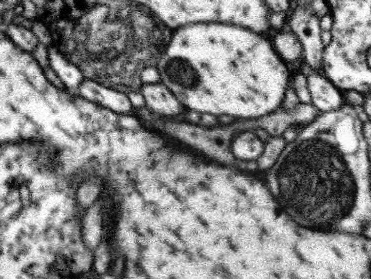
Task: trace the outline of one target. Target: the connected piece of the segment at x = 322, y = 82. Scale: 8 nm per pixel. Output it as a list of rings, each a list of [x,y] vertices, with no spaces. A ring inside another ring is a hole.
[[[308,71],[306,74],[311,104],[323,113],[336,110],[339,106],[342,106],[345,100],[341,89],[322,73]]]

